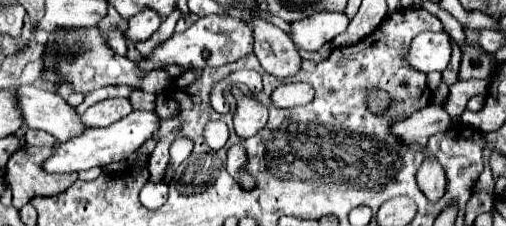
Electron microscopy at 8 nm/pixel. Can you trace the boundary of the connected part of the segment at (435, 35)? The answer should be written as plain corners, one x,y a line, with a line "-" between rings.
422,32
418,34
406,54
406,62
410,68
418,72
442,72
450,62
450,42
448,34
442,32

